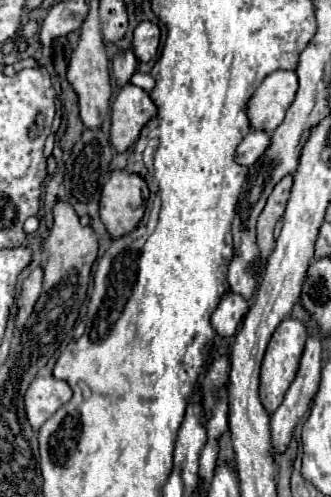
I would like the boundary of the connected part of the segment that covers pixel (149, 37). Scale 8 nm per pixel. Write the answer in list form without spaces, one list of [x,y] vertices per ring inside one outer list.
[[[142,21],[136,29],[134,29],[134,39],[132,39],[132,49],[134,55],[140,61],[150,61],[154,59],[156,51],[158,51],[158,43],[160,43],[160,29],[158,25],[150,23],[150,21]]]

